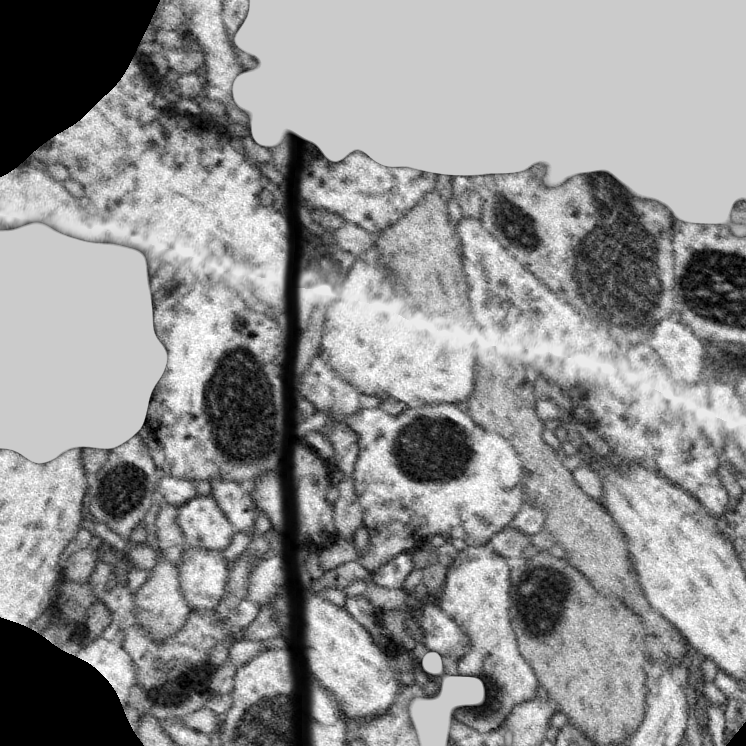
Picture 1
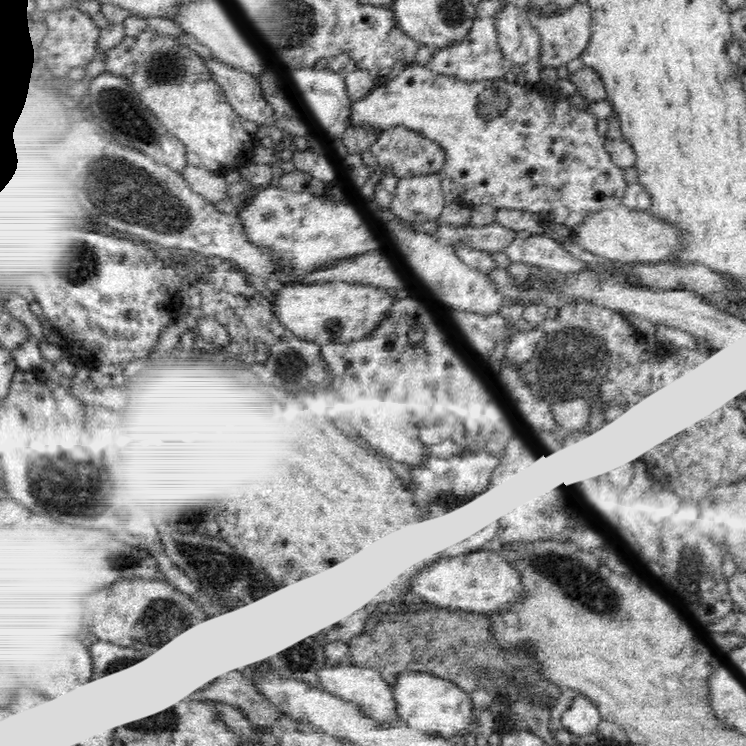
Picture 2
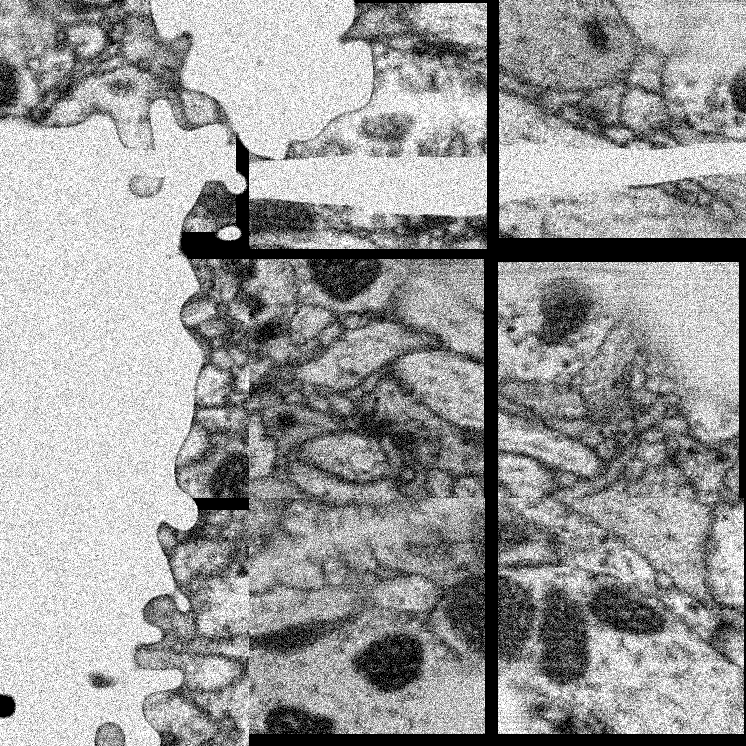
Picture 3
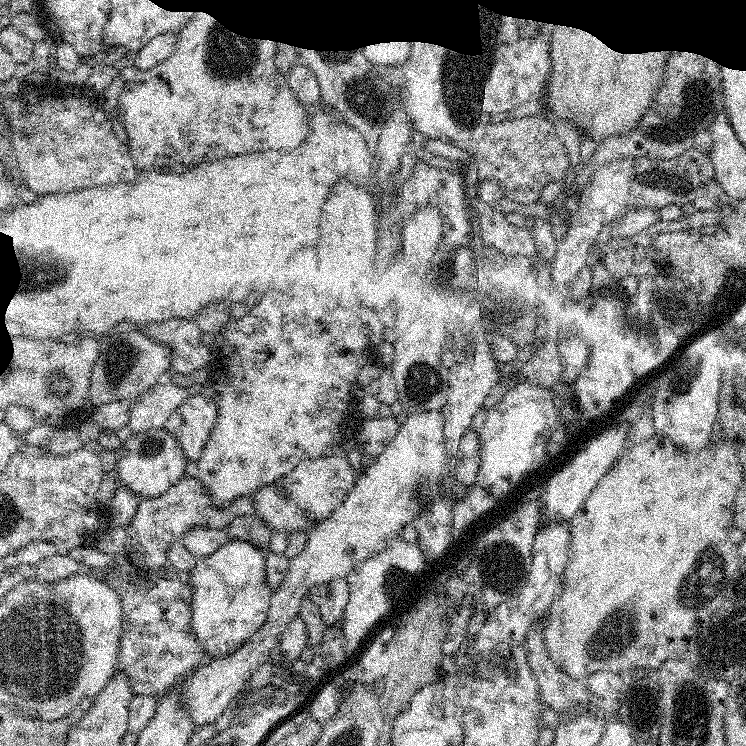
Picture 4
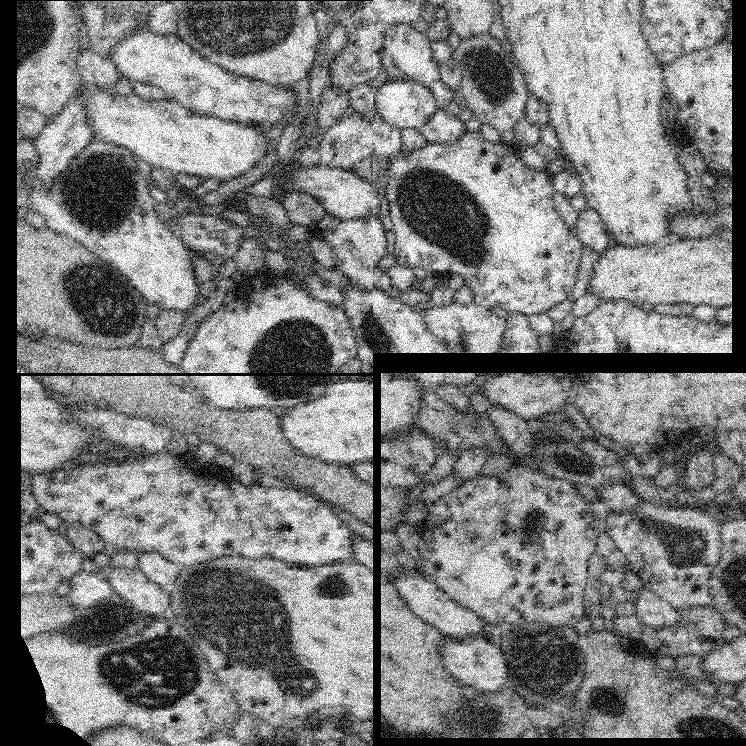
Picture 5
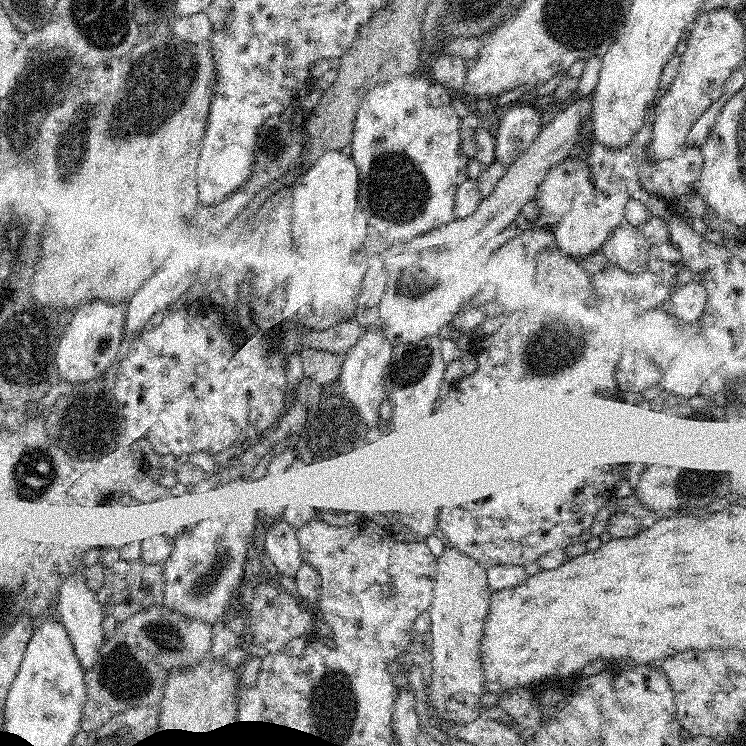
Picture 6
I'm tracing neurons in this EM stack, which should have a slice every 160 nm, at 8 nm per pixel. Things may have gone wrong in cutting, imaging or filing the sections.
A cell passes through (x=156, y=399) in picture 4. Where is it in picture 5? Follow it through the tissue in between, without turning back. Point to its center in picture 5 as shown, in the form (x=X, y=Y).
(x=413, y=52)

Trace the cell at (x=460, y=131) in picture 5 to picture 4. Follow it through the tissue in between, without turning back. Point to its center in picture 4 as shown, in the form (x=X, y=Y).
(x=192, y=422)

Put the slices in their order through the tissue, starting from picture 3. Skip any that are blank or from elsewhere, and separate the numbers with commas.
3, 1, 5, 6, 4, 2

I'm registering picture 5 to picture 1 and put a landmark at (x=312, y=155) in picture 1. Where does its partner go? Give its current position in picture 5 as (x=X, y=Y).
(x=538, y=514)

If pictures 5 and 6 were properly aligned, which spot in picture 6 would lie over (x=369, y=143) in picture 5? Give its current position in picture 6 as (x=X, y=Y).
(x=630, y=281)

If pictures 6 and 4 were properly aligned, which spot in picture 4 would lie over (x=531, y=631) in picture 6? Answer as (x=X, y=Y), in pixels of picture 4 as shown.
(x=267, y=190)

